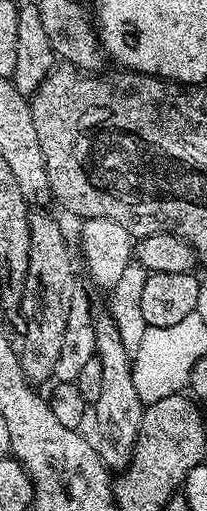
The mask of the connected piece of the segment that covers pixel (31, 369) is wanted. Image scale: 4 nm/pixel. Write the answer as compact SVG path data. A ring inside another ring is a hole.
M33 211L29 215L29 227L31 229L31 259L27 259L27 283L23 287L23 299L21 300L21 314L25 320L25 328L23 330L25 338L22 339L21 345L19 341L19 356L21 358L21 366L23 367L23 375L34 386L41 387L45 380L50 380L53 377L55 362L59 359L59 351L63 347L63 331L67 331L67 315L71 312L71 299L78 293L79 285L77 285L76 279L73 278L73 257L69 254L69 245L65 242L65 233L61 230L60 223L49 213Z

